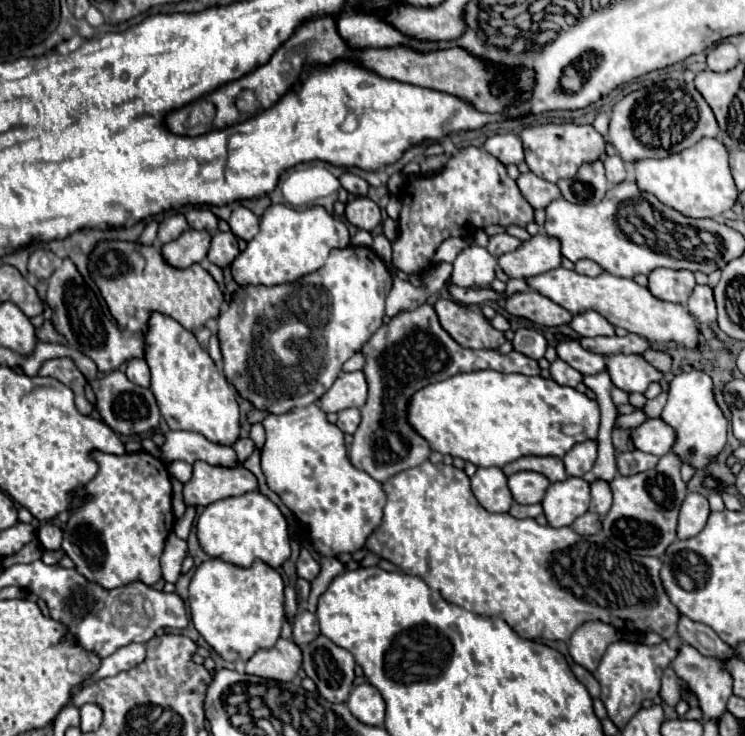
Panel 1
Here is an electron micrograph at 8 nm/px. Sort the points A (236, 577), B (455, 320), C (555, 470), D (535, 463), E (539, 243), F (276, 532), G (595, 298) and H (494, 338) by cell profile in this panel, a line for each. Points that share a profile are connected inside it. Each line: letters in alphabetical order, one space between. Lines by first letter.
A
B H
C D
E
F
G

